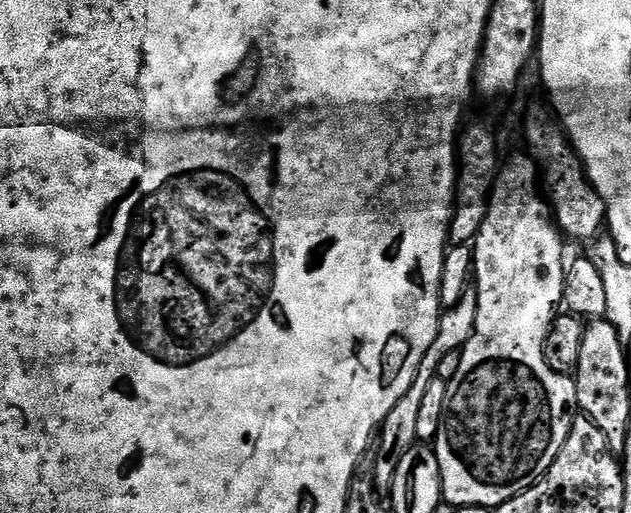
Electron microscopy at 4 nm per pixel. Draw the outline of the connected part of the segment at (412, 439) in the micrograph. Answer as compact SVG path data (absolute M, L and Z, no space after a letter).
M471 288L456 300L456 304L445 307L442 311L442 319L438 322L436 340L428 347L428 352L424 352L424 360L420 360L420 368L416 368L416 376L412 380L412 388L396 400L396 405L388 416L384 416L381 426L376 435L376 472L374 473L374 487L378 493L386 496L394 489L394 477L396 468L400 468L400 460L418 442L416 436L416 423L418 423L422 398L426 390L432 385L432 380L438 377L440 363L444 361L444 355L448 352L456 352L472 340L472 332L476 328L476 312L478 311L478 291Z

